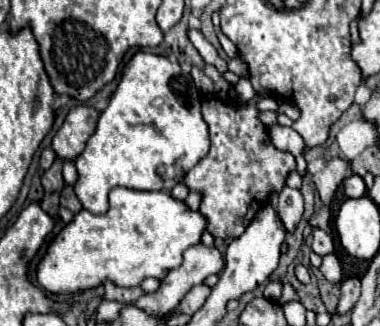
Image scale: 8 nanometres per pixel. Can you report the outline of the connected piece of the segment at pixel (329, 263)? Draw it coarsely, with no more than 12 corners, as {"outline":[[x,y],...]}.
{"outline":[[335,254],[321,264],[323,276],[331,284],[341,284],[341,266]]}

